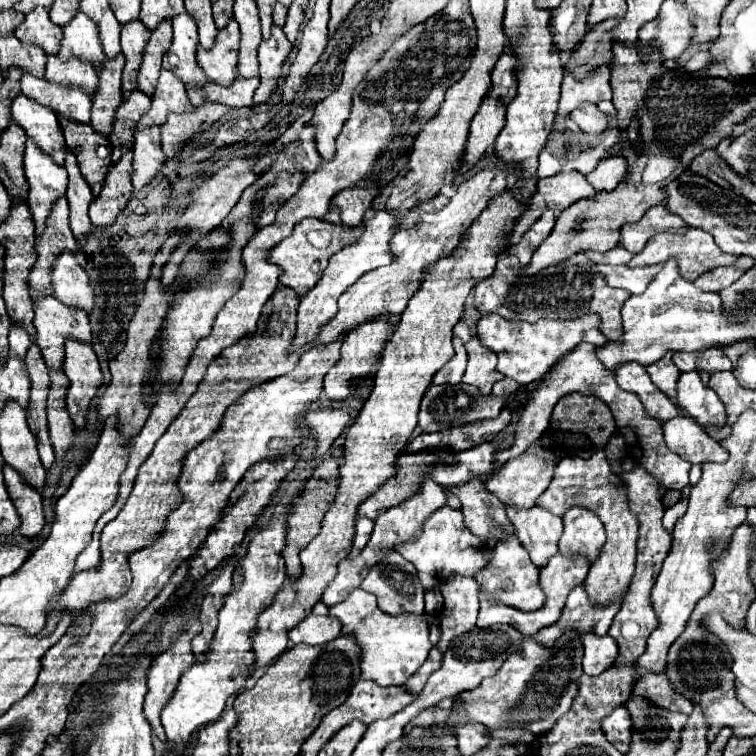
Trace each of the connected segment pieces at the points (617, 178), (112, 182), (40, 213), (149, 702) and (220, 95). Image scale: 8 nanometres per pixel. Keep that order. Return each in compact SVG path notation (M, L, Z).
M622 155L604 157L598 167L586 175L588 183L596 191L612 191L626 177L626 159Z
M126 151L120 163L112 165L104 183L100 197L96 197L90 205L90 221L94 227L110 227L118 213L128 205L134 195L134 187L130 181L132 169L132 151Z
M30 139L26 143L24 171L28 179L28 205L34 217L36 233L42 233L42 225L46 225L46 217L58 197L66 193L68 175L64 167L58 167L48 155L44 155Z
M194 621L188 631L180 633L168 651L156 657L154 665L148 671L148 693L144 699L144 715L150 719L152 733L166 743L166 733L162 733L160 713L162 705L174 695L178 681L186 669L194 663L194 653L190 649L190 641L200 633L200 621Z
M240 75L236 77L230 87L218 87L214 83L206 83L204 89L190 89L188 97L194 106L200 106L204 101L210 103L224 103L230 107L250 107L252 105L252 95L256 87L260 85L258 79L242 79Z

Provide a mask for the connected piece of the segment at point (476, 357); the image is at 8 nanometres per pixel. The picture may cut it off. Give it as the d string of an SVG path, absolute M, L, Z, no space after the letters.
M472 337L466 343L466 351L468 351L468 367L466 367L462 381L478 387L482 395L490 393L492 385L502 379L502 375L496 371L498 357L494 357L494 351L486 349L478 341L478 337Z

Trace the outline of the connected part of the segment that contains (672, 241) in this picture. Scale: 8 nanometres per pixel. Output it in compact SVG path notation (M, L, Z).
M688 229L682 235L678 235L678 233L658 233L658 235L654 235L646 243L644 251L640 251L640 253L636 253L632 257L628 267L636 267L636 265L638 267L646 267L646 265L656 265L656 263L666 263L668 257L674 257L678 261L678 271L688 281L694 281L696 277L700 277L706 271L712 271L714 267L732 265L738 259L736 255L728 255L722 249L718 249L718 245L714 243L714 237L710 237L710 233L706 233L702 229Z

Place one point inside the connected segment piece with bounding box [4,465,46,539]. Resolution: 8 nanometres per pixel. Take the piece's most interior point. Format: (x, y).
(28, 501)

